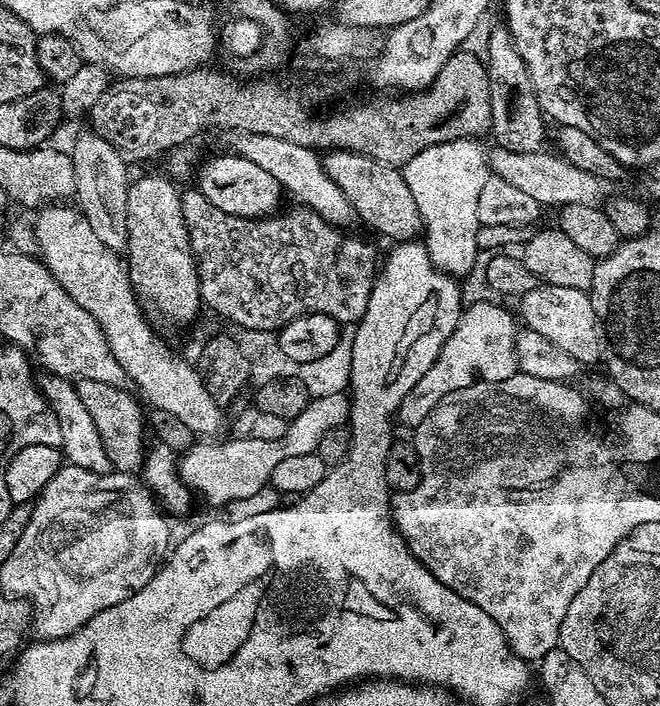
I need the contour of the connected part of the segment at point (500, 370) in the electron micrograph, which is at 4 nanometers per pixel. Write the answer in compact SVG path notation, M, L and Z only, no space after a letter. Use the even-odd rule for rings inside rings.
M476 300L463 309L458 326L450 338L446 338L446 346L438 354L434 366L426 370L426 374L416 383L414 390L400 403L399 419L405 420L409 426L415 426L446 398L446 394L454 394L454 390L462 390L477 380L502 382L502 378L515 376L516 367L516 333L518 320L500 304L491 304L488 300Z

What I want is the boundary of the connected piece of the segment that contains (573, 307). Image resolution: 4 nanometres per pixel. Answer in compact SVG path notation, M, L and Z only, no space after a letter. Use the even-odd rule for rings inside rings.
M541 282L537 288L530 290L530 294L519 297L518 304L518 316L523 327L538 330L538 334L550 338L550 342L566 350L566 354L570 354L570 358L574 358L582 366L596 363L599 365L603 361L606 351L604 324L594 310L588 292Z

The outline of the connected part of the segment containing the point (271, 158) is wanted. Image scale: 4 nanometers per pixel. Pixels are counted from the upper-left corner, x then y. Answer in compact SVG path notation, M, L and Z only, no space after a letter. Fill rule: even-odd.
M229 132L229 148L235 155L242 156L254 162L268 174L278 179L278 182L290 196L294 196L297 203L311 208L322 219L337 226L345 226L357 219L355 210L346 198L344 192L335 180L327 176L321 155L312 148L298 146L288 139L274 138L273 135L250 134L249 132Z

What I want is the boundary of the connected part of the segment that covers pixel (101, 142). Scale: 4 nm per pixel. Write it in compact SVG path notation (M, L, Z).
M95 130L82 133L70 147L70 155L74 162L75 207L79 208L86 222L90 222L101 242L110 246L110 250L123 253L128 247L126 194L130 183L129 161Z

